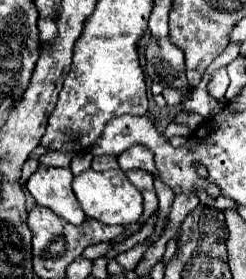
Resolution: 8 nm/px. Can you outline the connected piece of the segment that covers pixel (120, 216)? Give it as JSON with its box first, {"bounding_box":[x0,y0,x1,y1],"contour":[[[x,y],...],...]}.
{"bounding_box":[73,169,143,225],"contour":[[[89,169],[73,179],[73,193],[75,193],[81,209],[85,211],[85,215],[101,221],[105,225],[133,225],[143,215],[143,197],[127,181],[127,177],[121,169],[105,171],[105,173],[97,173],[97,171]]]}

